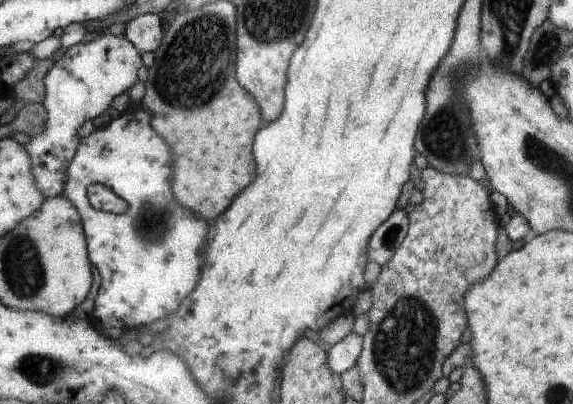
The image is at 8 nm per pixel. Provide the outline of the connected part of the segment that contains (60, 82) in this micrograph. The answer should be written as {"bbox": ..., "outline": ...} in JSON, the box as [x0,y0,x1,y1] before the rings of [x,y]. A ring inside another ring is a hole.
{"bbox":[25,32,142,198],"outline":[[[109,32],[100,34],[92,42],[80,43],[67,49],[65,55],[56,63],[56,66],[46,75],[45,85],[47,93],[42,103],[47,108],[48,122],[47,131],[37,137],[31,137],[31,141],[25,146],[31,154],[33,162],[33,173],[37,178],[39,187],[47,198],[62,195],[68,182],[69,166],[76,156],[82,138],[78,136],[78,128],[104,112],[109,112],[110,104],[116,96],[126,93],[134,84],[138,84],[138,70],[142,68],[142,53],[136,46],[125,37],[115,36]]]}

